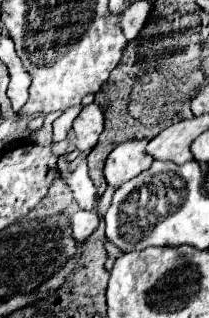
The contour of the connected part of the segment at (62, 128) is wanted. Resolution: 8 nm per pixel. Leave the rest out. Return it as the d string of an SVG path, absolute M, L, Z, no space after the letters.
M73 106L73 108L65 110L63 116L61 116L59 120L55 120L55 124L53 124L53 142L61 142L61 140L65 140L65 136L67 136L67 132L69 132L73 120L77 118L79 110L81 110L81 106Z

